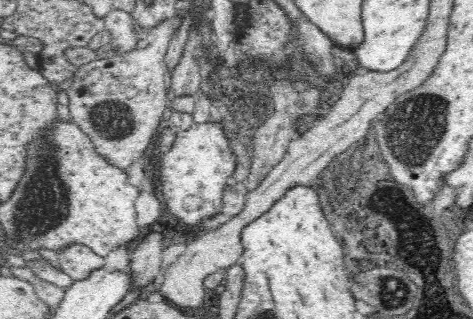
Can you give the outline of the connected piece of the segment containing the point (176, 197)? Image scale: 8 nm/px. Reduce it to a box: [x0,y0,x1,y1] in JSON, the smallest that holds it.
[158,120,235,232]

